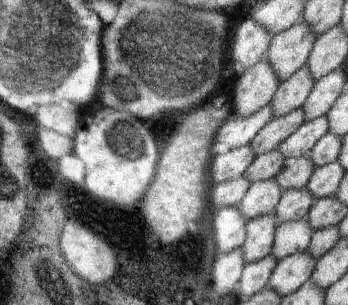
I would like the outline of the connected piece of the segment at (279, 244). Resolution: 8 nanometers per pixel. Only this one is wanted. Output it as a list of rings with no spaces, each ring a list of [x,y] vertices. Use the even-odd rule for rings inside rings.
[[[307,219],[278,224],[270,255],[276,261],[282,261],[290,255],[306,252],[314,232]]]

